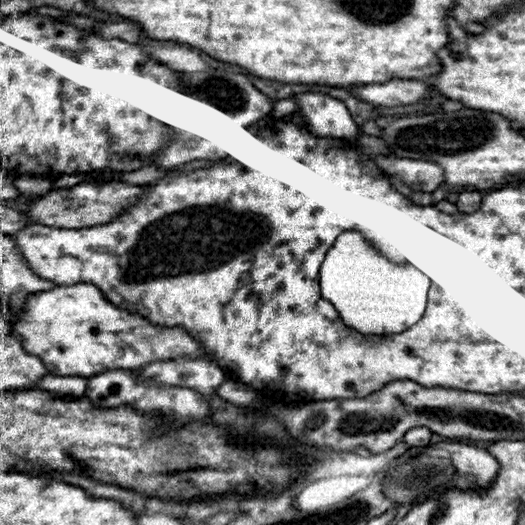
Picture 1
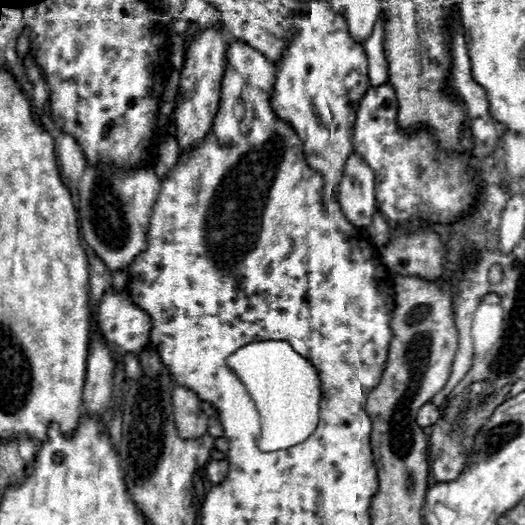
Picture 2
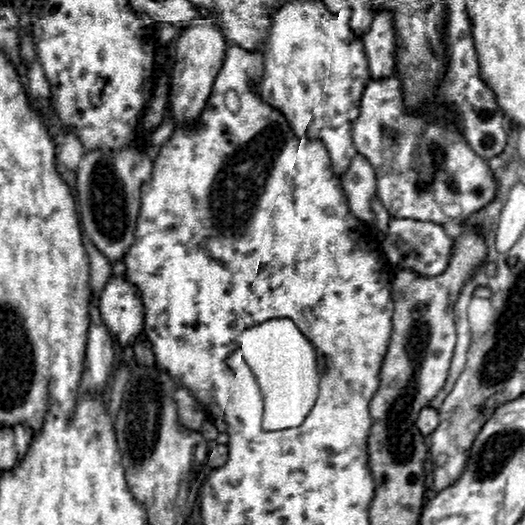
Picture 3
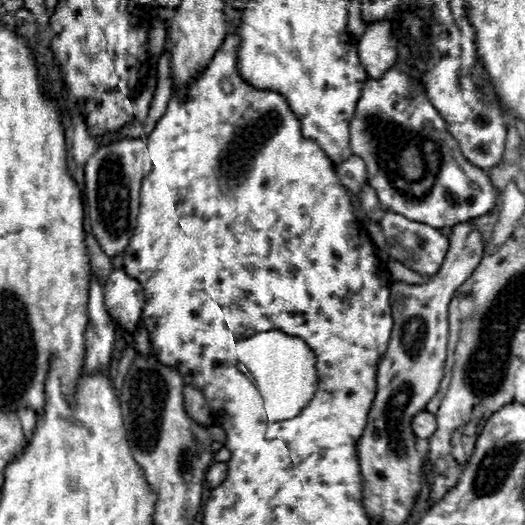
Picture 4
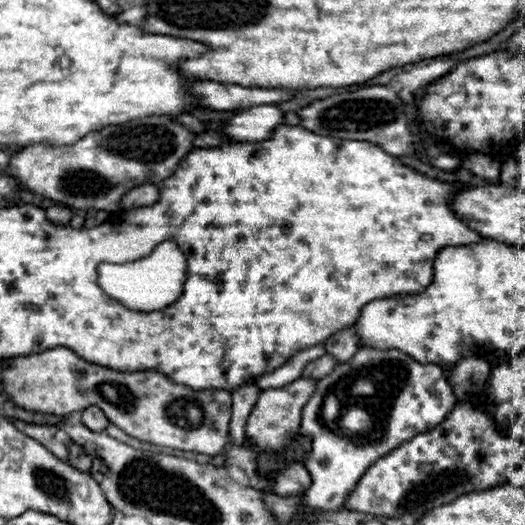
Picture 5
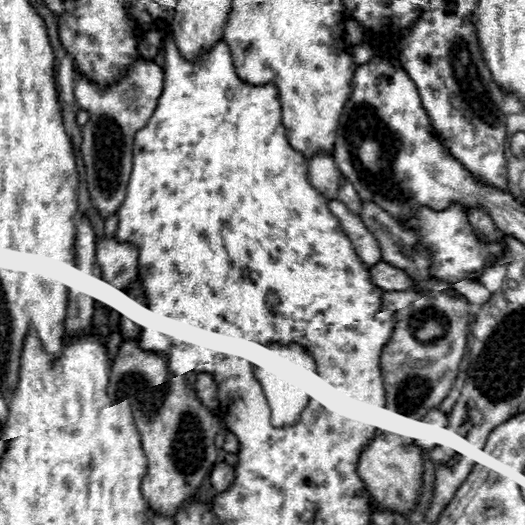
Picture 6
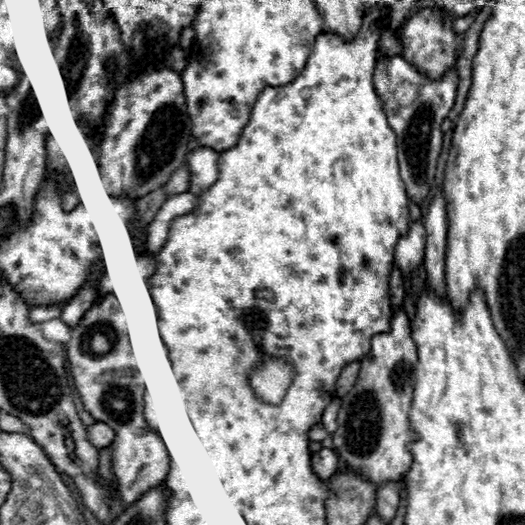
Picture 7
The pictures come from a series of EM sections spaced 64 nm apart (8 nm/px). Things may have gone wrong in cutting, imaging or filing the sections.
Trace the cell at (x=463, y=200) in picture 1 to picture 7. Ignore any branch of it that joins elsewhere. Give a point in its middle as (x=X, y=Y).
(x=324, y=462)

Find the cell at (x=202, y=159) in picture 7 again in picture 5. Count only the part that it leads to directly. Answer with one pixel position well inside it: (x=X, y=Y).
(x=342, y=347)

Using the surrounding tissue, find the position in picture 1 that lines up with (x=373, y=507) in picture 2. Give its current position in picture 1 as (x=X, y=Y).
(x=511, y=388)

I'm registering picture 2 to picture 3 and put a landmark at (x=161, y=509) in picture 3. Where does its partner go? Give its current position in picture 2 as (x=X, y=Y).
(x=166, y=508)

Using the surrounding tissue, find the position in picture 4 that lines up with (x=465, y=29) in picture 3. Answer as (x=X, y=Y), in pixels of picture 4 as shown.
(x=462, y=27)

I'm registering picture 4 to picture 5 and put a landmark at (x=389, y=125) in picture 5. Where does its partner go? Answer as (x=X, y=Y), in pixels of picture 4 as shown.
(x=124, y=154)

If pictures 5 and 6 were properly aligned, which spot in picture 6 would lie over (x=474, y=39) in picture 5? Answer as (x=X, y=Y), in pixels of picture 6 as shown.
(x=39, y=39)

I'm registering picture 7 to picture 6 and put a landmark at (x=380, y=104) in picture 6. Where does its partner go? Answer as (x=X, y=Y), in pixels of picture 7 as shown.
(x=149, y=107)

